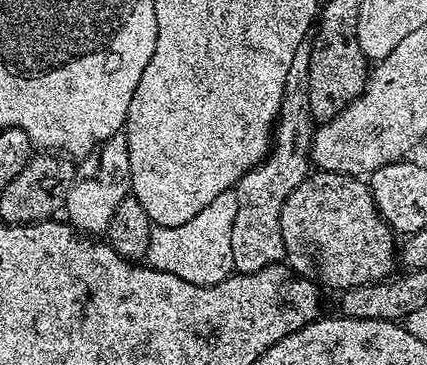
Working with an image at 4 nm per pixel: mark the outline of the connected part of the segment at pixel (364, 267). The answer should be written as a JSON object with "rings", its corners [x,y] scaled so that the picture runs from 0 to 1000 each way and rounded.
{"rings":[[[782,471],[724,474],[721,488],[679,526],[670,559],[660,559],[660,668],[672,726],[700,759],[724,762],[752,789],[803,800],[869,773],[892,773],[920,748],[918,726],[932,718],[932,674],[918,666],[923,633],[899,608],[899,595],[871,545],[859,496],[822,477]]]}

